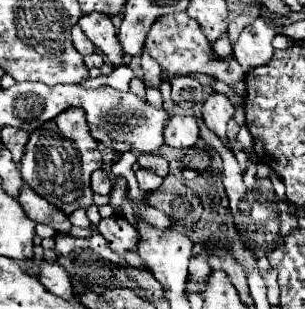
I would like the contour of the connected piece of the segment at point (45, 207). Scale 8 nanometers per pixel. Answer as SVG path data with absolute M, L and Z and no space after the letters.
M27 185L21 187L21 193L19 193L19 203L23 205L25 213L37 221L37 223L45 223L45 225L51 225L55 231L61 231L61 233L67 233L73 225L69 223L69 217L53 207L49 201L45 201L41 195L37 195L33 189L29 189Z

